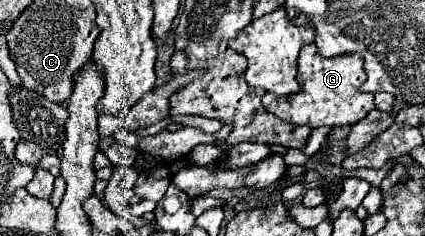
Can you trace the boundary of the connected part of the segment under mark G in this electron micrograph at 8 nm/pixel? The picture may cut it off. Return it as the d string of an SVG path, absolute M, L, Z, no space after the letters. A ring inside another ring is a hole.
M311 43L303 47L299 55L299 83L301 83L301 91L293 95L277 97L267 93L263 97L265 109L291 125L309 125L311 129L353 125L365 119L367 113L375 109L373 95L361 91L361 85L365 83L365 75L363 75L361 59L357 55L339 55L327 59Z

